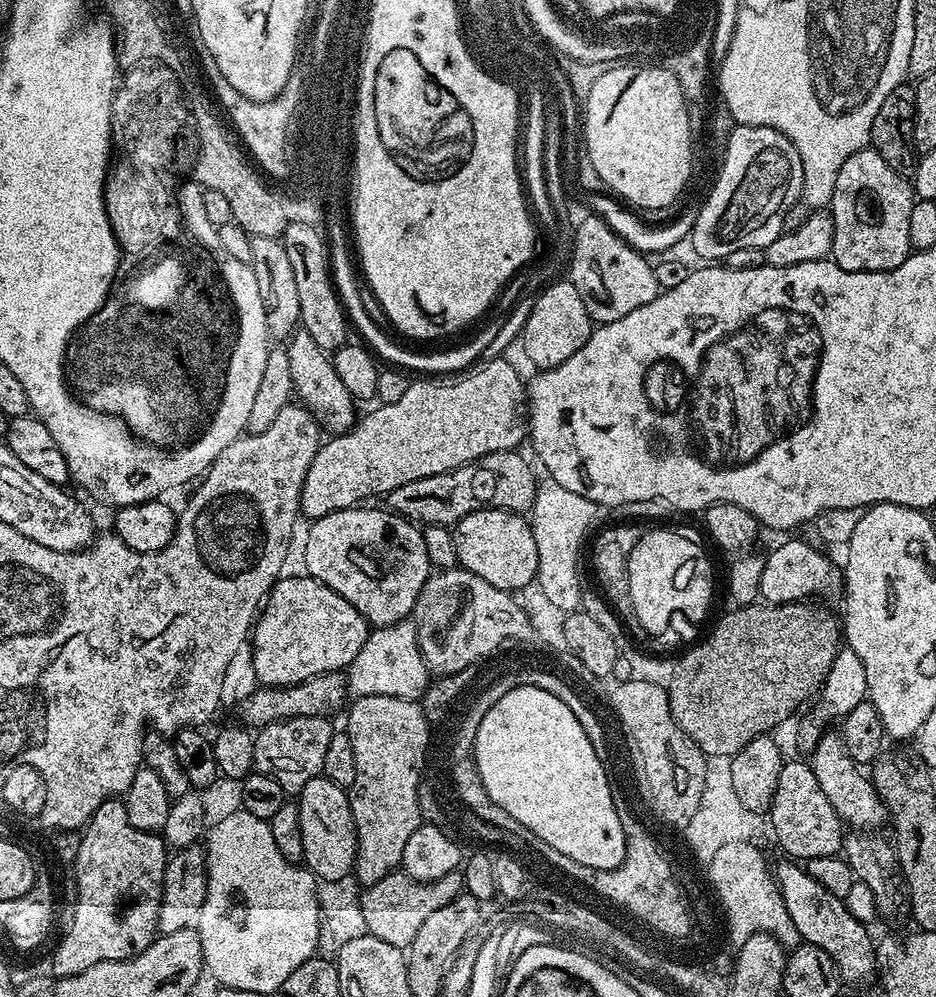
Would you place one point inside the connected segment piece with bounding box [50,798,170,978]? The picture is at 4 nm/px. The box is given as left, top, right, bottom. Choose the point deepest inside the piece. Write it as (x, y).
(121, 868)

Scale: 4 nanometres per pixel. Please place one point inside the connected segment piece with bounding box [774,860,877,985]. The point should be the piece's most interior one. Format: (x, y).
(821, 918)

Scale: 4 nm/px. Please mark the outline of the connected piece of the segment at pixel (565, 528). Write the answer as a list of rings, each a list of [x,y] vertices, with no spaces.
[[[545,475],[537,479],[536,497],[530,509],[534,543],[538,546],[535,583],[538,585],[538,591],[566,614],[580,608],[580,547],[583,546],[584,539],[586,544],[593,531],[592,523],[596,520],[596,512],[598,506],[590,502],[590,498],[582,498],[582,494],[566,490],[566,486],[554,482],[552,476]]]

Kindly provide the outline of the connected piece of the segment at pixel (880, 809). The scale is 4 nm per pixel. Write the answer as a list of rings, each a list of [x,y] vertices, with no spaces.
[[[825,731],[815,748],[810,752],[810,763],[814,770],[814,778],[818,778],[818,786],[826,794],[830,806],[839,814],[841,821],[852,830],[880,830],[886,824],[884,799],[876,793],[876,786],[867,775],[850,758],[844,745],[844,739],[835,731]]]

